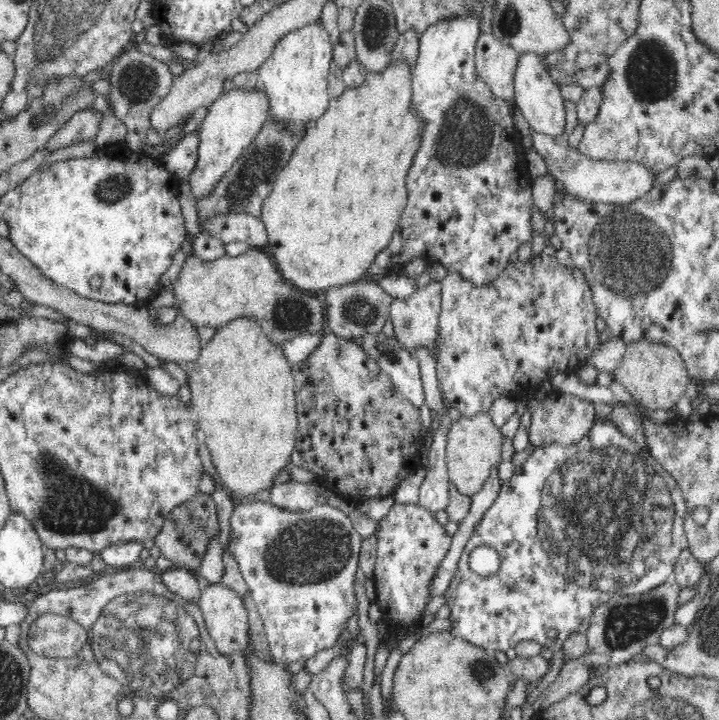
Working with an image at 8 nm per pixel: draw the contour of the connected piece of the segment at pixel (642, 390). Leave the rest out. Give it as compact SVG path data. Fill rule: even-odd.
M644 338L627 343L621 365L612 376L637 402L641 402L641 406L648 406L650 410L675 410L690 382L686 365L676 347L672 348L664 342L650 342Z

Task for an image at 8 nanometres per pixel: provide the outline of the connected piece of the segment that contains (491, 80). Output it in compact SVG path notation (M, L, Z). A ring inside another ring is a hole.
M492 33L478 36L475 48L475 67L482 80L511 108L514 102L514 74L519 53L510 45L500 42Z

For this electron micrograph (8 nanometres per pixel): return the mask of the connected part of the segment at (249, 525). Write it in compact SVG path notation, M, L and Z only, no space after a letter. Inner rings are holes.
M262 497L248 499L233 508L230 517L231 538L229 541L230 555L238 563L243 579L248 585L251 597L254 599L259 616L262 619L265 630L266 639L270 644L270 653L276 662L284 662L284 665L289 665L291 662L299 660L308 661L318 652L334 648L338 644L338 639L342 630L347 630L348 618L352 616L352 612L357 609L356 590L354 589L354 580L356 578L356 570L359 566L360 548L362 548L362 536L352 526L352 521L349 515L346 515L342 510L334 507L334 504L320 504L313 506L307 511L292 512L272 505L270 500Z

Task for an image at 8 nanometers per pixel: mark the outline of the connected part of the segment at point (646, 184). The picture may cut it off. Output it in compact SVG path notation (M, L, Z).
M535 130L530 131L530 137L528 144L533 145L536 148L538 154L544 159L546 163L546 169L552 177L556 177L556 188L560 195L564 192L568 192L568 195L576 196L576 199L586 199L588 202L602 202L612 203L612 205L628 205L628 202L639 201L644 197L644 194L648 194L655 185L656 175L652 171L648 171L648 168L644 167L644 164L640 164L635 161L595 161L592 158L585 157L578 148L571 148L558 144L554 141L555 137L548 134L540 134Z

